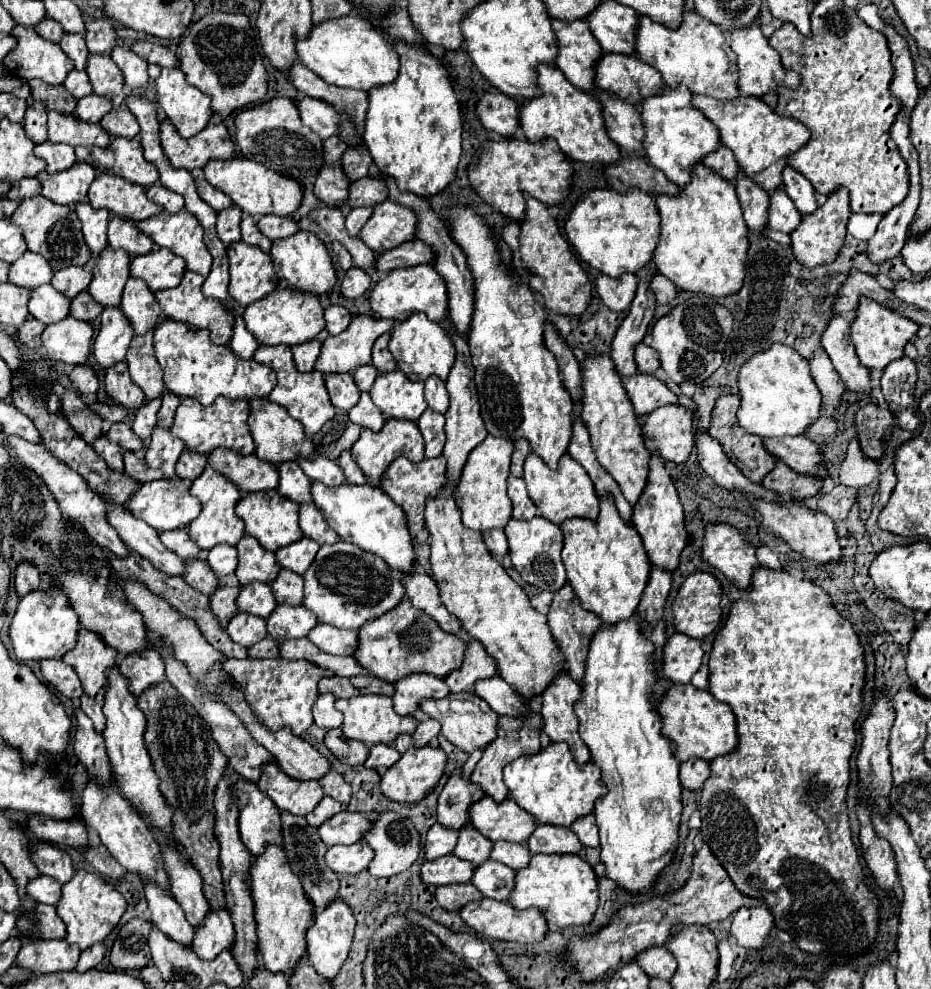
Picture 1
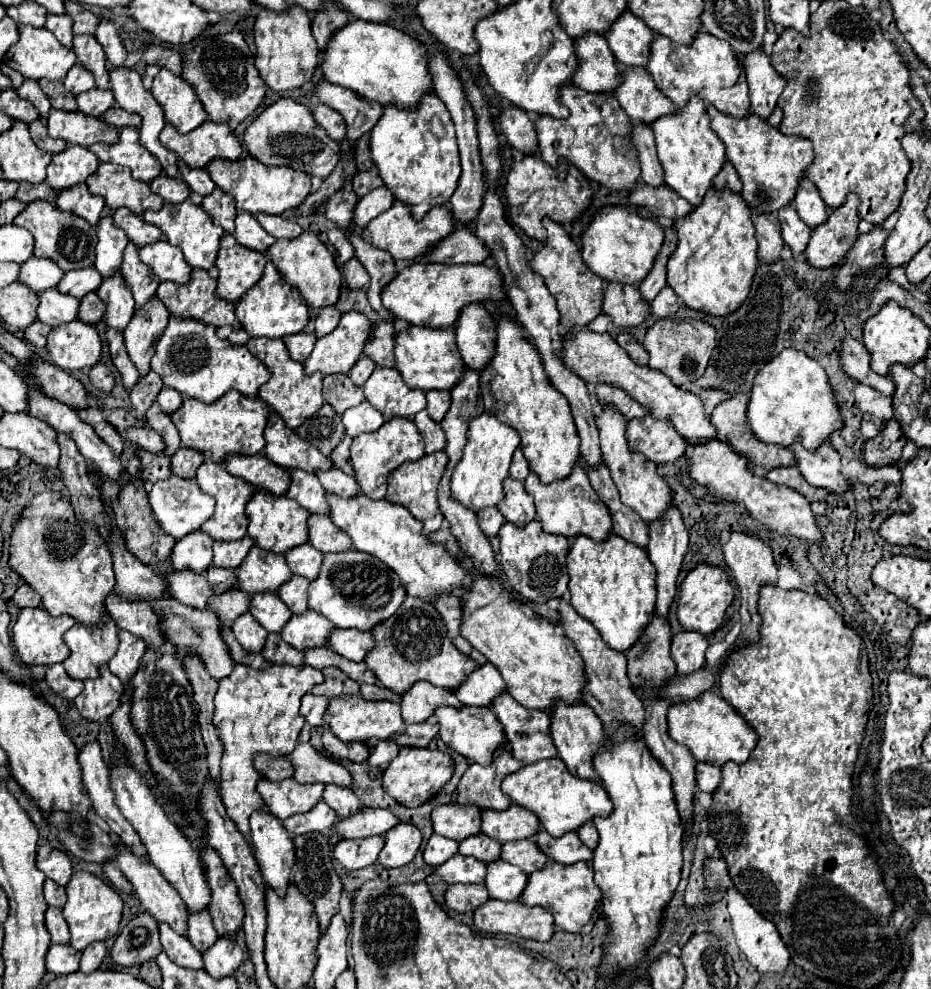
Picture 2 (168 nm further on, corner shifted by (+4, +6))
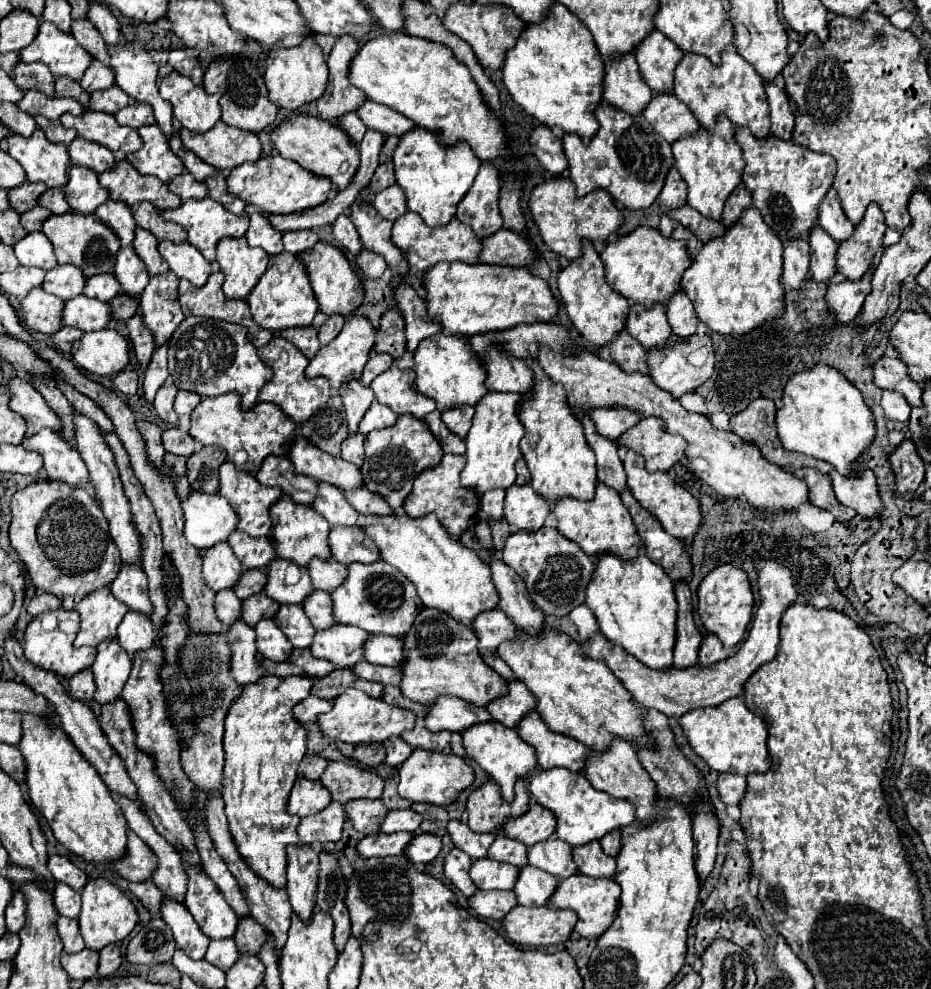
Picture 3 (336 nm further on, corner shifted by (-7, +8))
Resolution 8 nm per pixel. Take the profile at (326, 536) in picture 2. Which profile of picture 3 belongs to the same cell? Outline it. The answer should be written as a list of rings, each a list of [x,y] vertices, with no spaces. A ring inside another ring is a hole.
[[[334,526],[330,532],[330,550],[332,558],[336,558],[346,566],[352,562],[372,564],[380,560],[380,550],[360,528]]]

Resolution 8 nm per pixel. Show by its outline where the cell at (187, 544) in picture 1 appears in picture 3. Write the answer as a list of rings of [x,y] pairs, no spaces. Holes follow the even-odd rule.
[[[224,544],[224,546],[214,546],[212,550],[204,550],[202,554],[204,554],[202,574],[204,574],[206,584],[214,592],[234,588],[244,572],[244,566],[232,554],[232,548]]]

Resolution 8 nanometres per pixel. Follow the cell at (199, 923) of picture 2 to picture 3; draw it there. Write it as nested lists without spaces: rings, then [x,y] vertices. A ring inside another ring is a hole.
[[[232,940],[210,942],[208,952],[206,952],[206,960],[224,972],[228,972],[238,962],[238,958],[240,958],[240,954]]]

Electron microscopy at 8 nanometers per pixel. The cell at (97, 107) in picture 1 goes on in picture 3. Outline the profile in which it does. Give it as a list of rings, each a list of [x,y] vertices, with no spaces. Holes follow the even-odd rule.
[[[112,86],[108,90],[100,90],[100,92],[92,94],[90,110],[100,110],[100,112],[116,114],[118,110],[128,106],[128,102],[130,102],[130,96],[126,92],[122,92],[118,86]]]

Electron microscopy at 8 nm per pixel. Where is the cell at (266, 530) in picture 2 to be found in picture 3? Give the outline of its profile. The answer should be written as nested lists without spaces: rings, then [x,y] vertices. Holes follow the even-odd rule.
[[[284,496],[280,498],[280,502],[276,502],[276,506],[272,506],[272,544],[276,546],[276,556],[278,558],[286,558],[298,566],[308,566],[312,558],[320,558],[320,560],[330,560],[330,546],[328,546],[328,534],[332,530],[332,526],[328,526],[328,522],[324,522],[324,518],[320,518],[320,514],[316,514],[316,510],[312,510],[312,506],[300,506],[296,502],[292,502],[292,498]]]

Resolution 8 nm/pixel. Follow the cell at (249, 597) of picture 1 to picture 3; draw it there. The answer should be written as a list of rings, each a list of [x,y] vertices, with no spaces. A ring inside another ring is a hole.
[[[280,606],[274,622],[288,636],[288,640],[292,642],[294,648],[310,648],[312,646],[316,628],[304,614],[302,606]]]

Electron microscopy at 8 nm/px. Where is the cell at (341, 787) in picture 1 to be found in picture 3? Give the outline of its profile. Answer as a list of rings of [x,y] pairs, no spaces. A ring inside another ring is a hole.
[[[356,800],[346,804],[344,808],[352,826],[364,836],[378,834],[380,824],[384,822],[384,816],[388,814],[388,808],[380,800]]]

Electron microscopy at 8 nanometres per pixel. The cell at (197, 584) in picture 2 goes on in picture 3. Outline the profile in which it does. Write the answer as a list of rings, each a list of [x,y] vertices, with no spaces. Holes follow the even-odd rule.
[[[222,590],[220,594],[216,594],[216,616],[224,628],[230,628],[234,622],[240,620],[240,608],[242,600],[238,600],[232,590]]]

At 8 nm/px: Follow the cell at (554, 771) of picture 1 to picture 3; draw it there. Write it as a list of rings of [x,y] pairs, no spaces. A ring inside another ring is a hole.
[[[562,768],[544,770],[530,778],[530,790],[536,796],[538,804],[554,812],[558,820],[556,834],[560,840],[568,842],[570,846],[584,846],[588,842],[600,840],[602,836],[614,830],[612,834],[608,834],[608,838],[602,838],[600,844],[608,856],[616,856],[620,852],[618,828],[624,828],[636,820],[636,808],[630,802],[592,788],[592,784],[584,778],[584,774],[576,774],[570,770],[562,770]]]

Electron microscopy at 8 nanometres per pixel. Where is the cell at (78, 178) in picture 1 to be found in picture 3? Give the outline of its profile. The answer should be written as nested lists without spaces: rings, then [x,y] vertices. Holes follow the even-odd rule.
[[[78,136],[70,142],[68,152],[70,152],[72,164],[86,166],[86,168],[92,168],[96,172],[110,170],[116,164],[116,158],[108,148],[104,148],[102,144],[78,138]]]

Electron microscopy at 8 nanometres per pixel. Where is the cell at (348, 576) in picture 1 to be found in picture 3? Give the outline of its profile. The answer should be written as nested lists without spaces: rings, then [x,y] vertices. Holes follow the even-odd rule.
[[[384,560],[374,562],[372,566],[360,566],[360,562],[352,564],[344,586],[332,594],[332,600],[336,622],[358,626],[370,634],[386,634],[396,638],[404,638],[410,632],[416,616],[424,608],[408,578]]]

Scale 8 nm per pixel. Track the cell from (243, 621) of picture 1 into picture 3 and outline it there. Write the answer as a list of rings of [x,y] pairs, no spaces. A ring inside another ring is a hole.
[[[260,620],[256,624],[256,634],[258,634],[258,652],[274,662],[286,662],[288,656],[292,654],[294,646],[284,638],[282,630],[276,626],[274,620]]]

